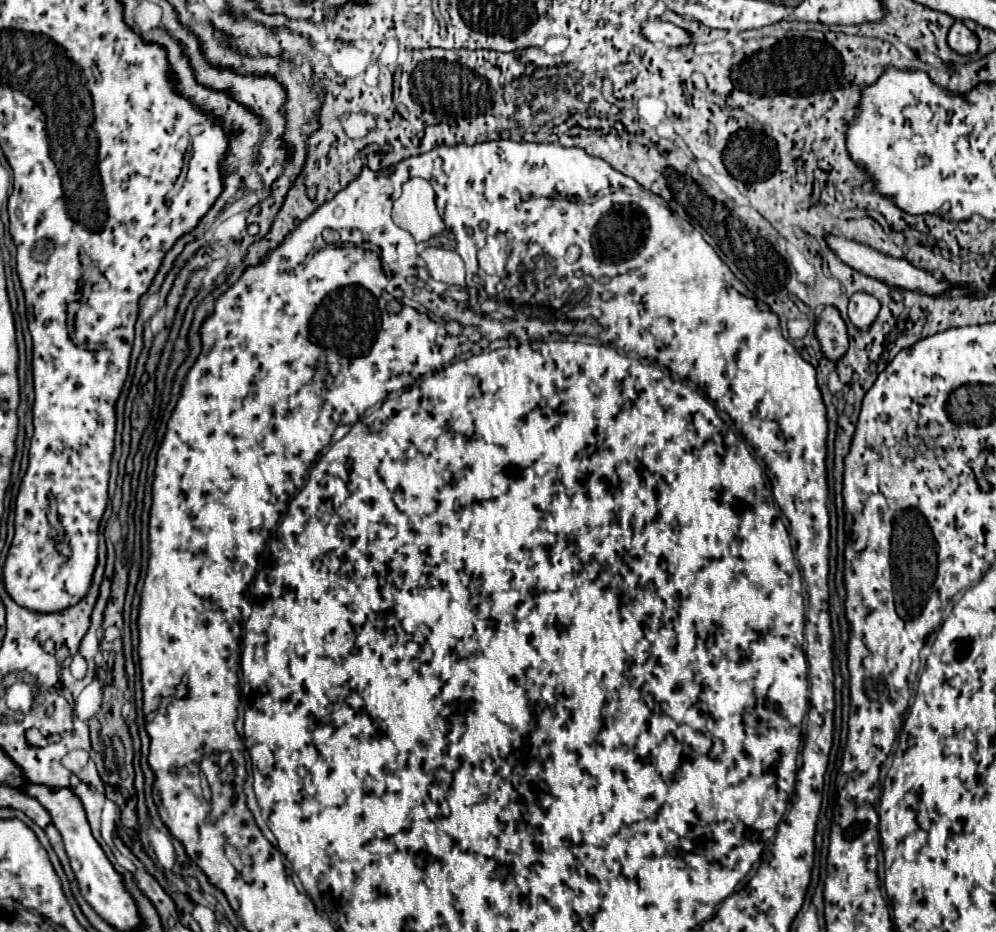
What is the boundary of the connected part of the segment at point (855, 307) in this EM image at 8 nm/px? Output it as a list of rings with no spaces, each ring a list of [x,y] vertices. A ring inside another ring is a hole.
[[[856,292],[852,298],[850,298],[850,304],[848,304],[848,318],[850,322],[858,328],[858,330],[866,330],[870,328],[876,318],[878,318],[878,312],[880,312],[880,302],[866,294],[866,292]]]

